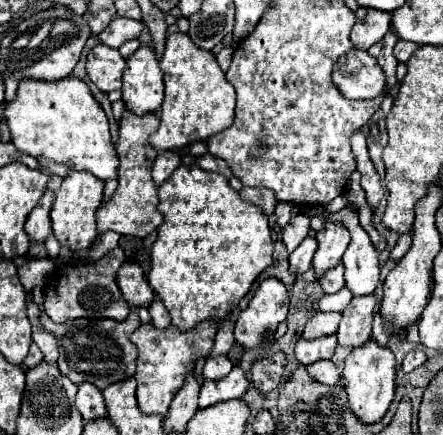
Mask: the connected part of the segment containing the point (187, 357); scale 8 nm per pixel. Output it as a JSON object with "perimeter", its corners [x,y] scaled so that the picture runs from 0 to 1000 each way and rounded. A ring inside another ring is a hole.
{"perimeter":[[[512,722],[508,731],[476,731],[476,736],[454,740],[440,759],[422,759],[422,763],[409,763],[395,749],[359,759],[345,745],[318,745],[300,763],[296,786],[314,805],[305,874],[309,874],[309,924],[314,924],[318,947],[372,952],[381,943],[386,920],[404,901],[418,869],[436,855],[440,837],[454,823],[467,823],[476,814],[494,745],[508,736],[530,736],[530,731],[526,731],[526,722]]]}

